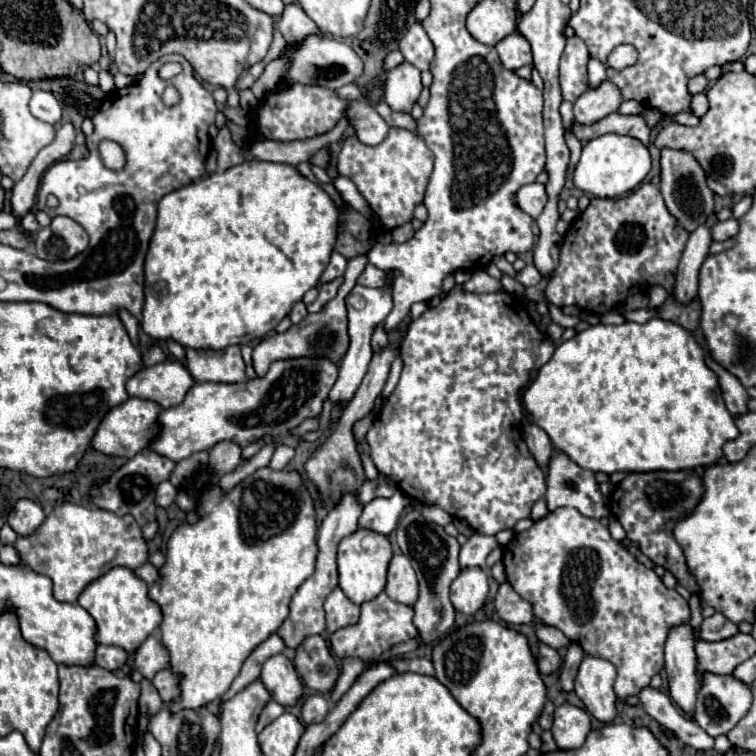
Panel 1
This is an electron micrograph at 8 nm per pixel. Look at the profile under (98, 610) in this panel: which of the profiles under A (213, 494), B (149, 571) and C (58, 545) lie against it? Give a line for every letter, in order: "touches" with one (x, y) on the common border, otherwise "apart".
A: touches (156, 604)
B: touches (140, 578)
C: touches (103, 574)

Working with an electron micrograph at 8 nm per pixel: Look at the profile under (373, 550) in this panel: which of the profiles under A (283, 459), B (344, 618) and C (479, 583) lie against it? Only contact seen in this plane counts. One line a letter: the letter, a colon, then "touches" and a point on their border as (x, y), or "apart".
A: apart
B: touches (346, 596)
C: apart

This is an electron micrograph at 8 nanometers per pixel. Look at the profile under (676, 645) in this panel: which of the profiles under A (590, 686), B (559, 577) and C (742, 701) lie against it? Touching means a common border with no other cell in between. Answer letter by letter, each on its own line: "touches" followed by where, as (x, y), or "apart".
A: apart
B: touches (665, 640)
C: touches (695, 697)

